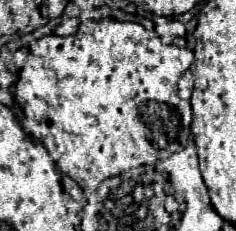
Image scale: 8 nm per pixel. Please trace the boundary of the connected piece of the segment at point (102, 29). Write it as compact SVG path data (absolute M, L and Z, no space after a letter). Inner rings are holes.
M88 20L72 36L48 34L30 44L28 60L16 80L16 102L22 110L20 126L48 148L52 164L60 172L78 182L84 192L92 192L110 176L164 160L184 148L190 138L192 112L178 98L178 78L192 62L192 50L166 46L150 30L132 22Z

